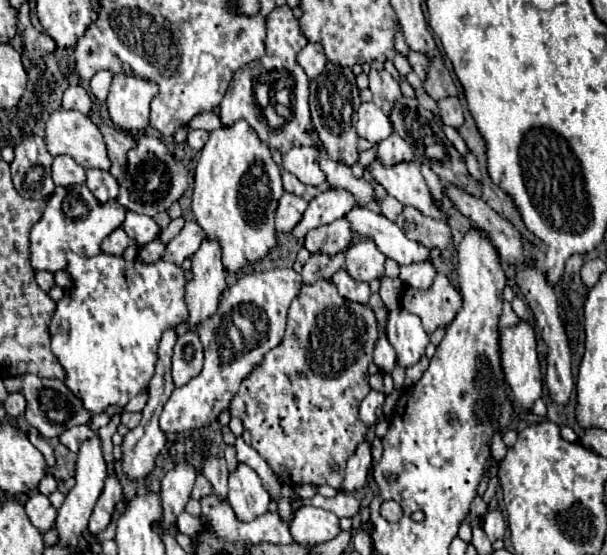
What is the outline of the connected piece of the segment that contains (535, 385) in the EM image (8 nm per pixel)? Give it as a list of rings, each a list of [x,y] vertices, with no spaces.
[[[520,322],[516,328],[506,328],[500,332],[500,364],[502,364],[502,374],[504,382],[512,390],[514,402],[522,412],[530,412],[534,402],[542,396],[542,372],[538,366],[538,356],[536,356],[536,338],[534,330],[528,322]]]

